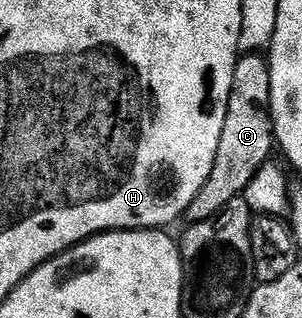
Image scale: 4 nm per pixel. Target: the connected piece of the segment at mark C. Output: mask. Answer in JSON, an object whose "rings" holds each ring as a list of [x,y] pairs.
{"rings":[[[242,54],[237,60],[231,81],[231,97],[227,101],[227,117],[223,121],[223,133],[219,137],[219,149],[215,153],[215,165],[195,201],[185,210],[184,218],[190,224],[202,223],[211,216],[218,215],[233,199],[244,196],[245,187],[264,163],[270,162],[272,151],[275,151],[273,137],[273,120],[269,110],[269,60],[264,54]]]}

